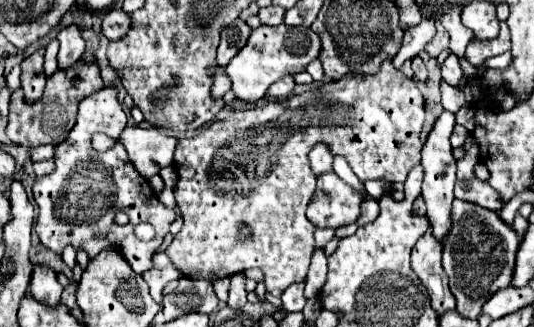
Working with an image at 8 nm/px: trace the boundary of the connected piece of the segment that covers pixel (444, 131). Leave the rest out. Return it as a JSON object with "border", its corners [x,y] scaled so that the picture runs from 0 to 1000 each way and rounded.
{"border":[[[828,339],[828,352],[816,364],[794,450],[790,450],[790,511],[794,511],[794,560],[790,560],[790,602],[798,615],[798,664],[809,682],[813,725],[828,737],[843,694],[843,639],[846,639],[846,609],[850,609],[850,554],[854,554],[854,486],[846,480],[846,450],[843,450],[843,413],[846,388],[854,376],[854,352],[843,339]]]}

